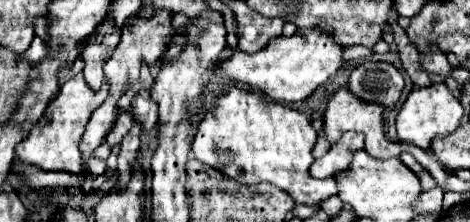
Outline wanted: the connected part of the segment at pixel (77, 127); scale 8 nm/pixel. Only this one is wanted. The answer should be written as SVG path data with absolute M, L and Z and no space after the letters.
M82 74L64 82L60 94L48 104L40 122L32 128L28 138L16 146L16 156L22 162L36 164L42 170L66 170L72 174L80 174L84 164L80 154L80 140L86 130L88 118L92 116L92 110L96 110L96 106L100 106L106 100L106 96L108 96L108 82L104 82L98 92L88 88Z

